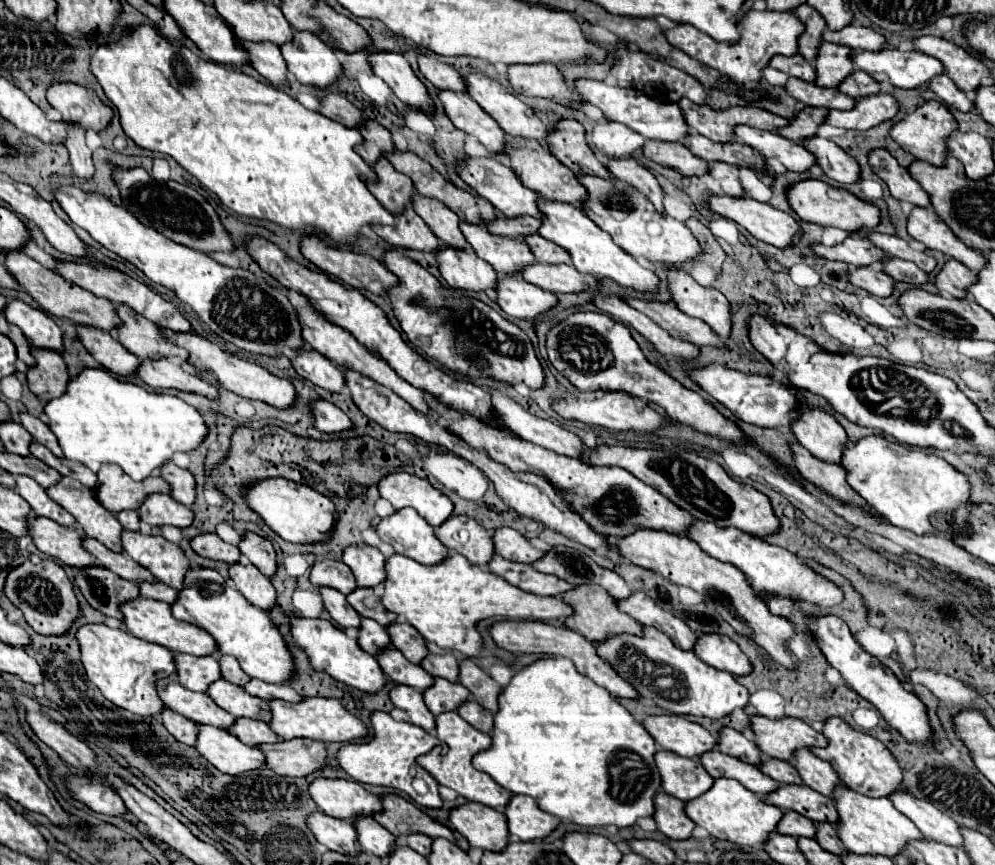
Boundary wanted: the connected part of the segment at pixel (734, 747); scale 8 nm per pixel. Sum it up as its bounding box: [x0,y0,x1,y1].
[718,728,764,766]

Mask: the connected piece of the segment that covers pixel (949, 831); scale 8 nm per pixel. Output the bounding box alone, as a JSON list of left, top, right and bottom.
[890,792,962,848]

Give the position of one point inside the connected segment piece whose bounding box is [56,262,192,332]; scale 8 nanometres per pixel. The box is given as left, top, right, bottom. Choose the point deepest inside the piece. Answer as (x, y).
(106, 282)

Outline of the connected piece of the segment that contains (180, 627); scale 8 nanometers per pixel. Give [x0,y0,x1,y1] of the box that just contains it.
[120,596,218,656]

